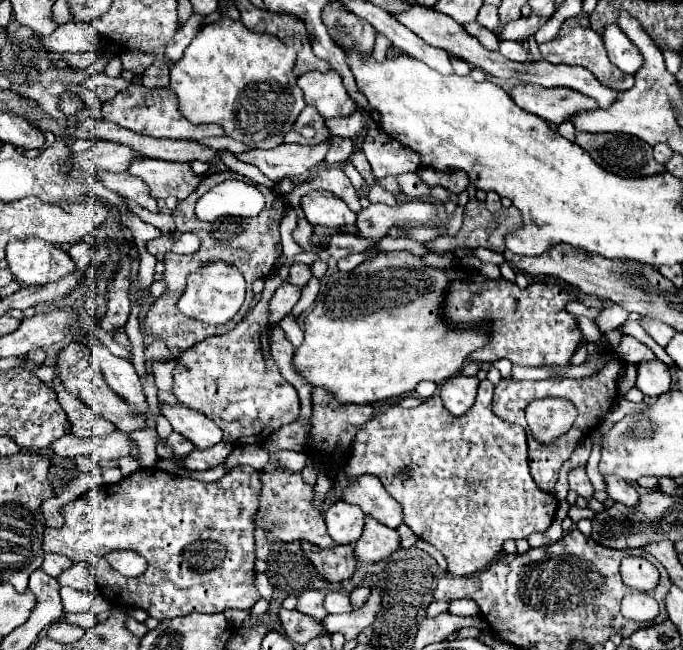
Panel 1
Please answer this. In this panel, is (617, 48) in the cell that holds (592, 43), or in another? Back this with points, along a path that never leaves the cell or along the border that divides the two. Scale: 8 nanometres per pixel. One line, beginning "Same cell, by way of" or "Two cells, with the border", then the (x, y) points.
Two cells, with the border (602, 34), (606, 54), (608, 54), (611, 63), (613, 63), (613, 65), (616, 65), (621, 71), (623, 71), (623, 73), (634, 76)

